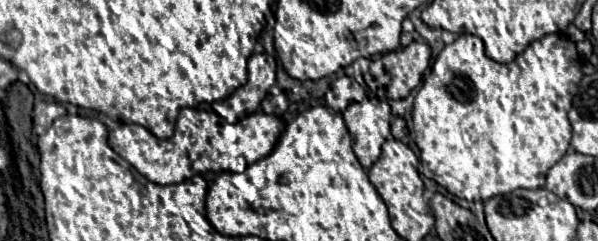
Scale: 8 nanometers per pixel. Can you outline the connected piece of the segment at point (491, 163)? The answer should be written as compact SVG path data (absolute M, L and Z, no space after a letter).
M564 33L536 39L508 65L492 61L480 37L460 35L438 53L428 79L414 99L413 131L416 131L422 173L446 187L448 193L466 201L484 201L514 189L544 187L548 169L558 163L570 147L572 127L566 113L582 75L582 59L576 45Z

